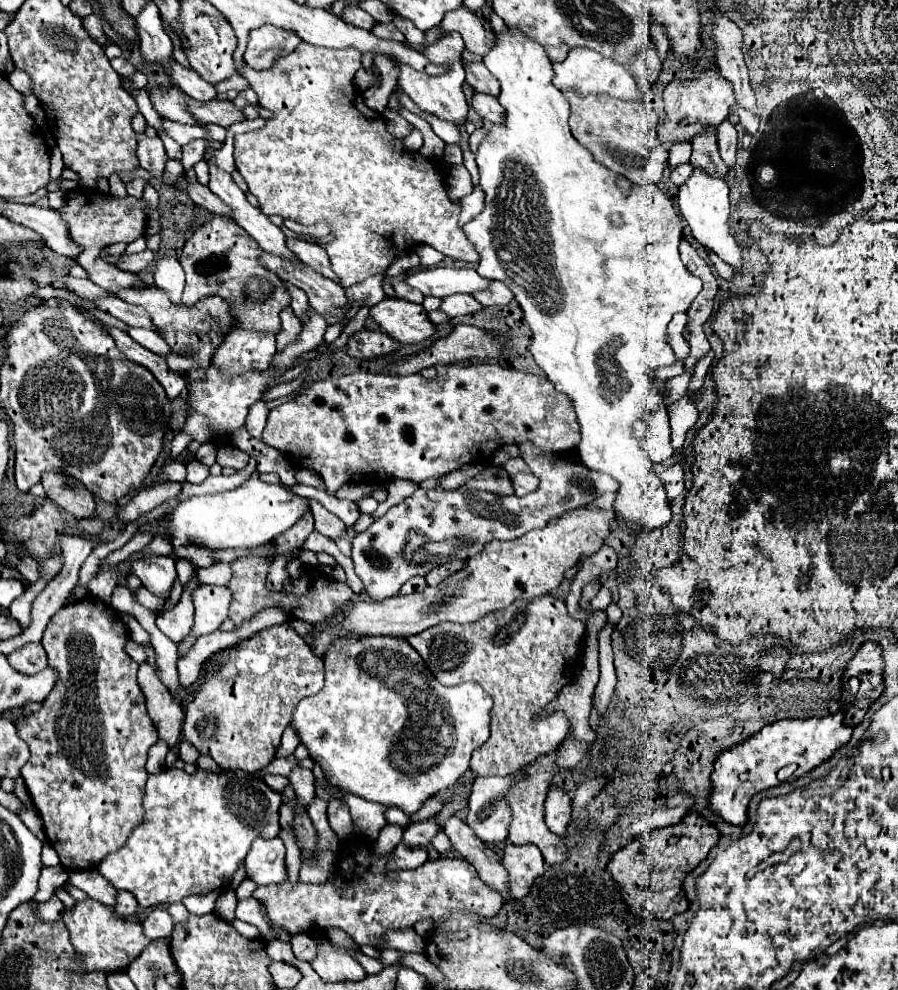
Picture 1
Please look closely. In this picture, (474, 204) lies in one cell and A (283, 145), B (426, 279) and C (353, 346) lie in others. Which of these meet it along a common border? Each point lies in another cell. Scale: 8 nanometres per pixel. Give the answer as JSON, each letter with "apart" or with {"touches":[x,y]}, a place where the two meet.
{"A":{"touches":[460,214]},"B":"apart","C":"apart"}

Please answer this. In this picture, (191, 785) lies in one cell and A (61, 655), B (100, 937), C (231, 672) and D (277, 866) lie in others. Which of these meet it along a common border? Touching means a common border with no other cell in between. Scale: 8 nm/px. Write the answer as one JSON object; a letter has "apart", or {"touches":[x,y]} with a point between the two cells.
{"A":{"touches":[135,827]},"B":{"touches":[122,915]},"C":{"touches":[241,770]},"D":{"touches":[254,840]}}

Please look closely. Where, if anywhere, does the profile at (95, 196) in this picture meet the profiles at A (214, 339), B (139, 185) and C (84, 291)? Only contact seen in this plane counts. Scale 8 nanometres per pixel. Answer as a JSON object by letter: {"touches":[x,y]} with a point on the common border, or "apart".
{"A":{"touches":[126,288]},"B":{"touches":[134,196]},"C":{"touches":[99,286]}}

